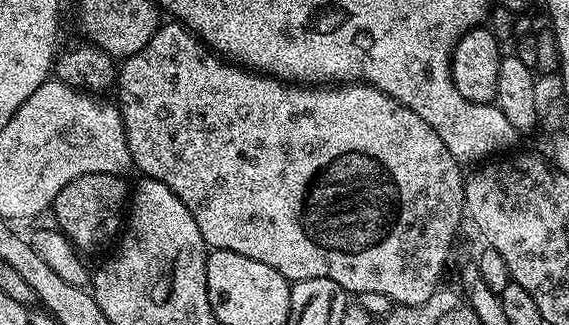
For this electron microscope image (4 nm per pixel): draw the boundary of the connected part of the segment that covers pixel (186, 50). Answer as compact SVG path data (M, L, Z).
M178 22L160 23L146 46L118 65L118 88L117 107L123 119L125 138L129 142L132 165L136 169L140 168L144 177L165 182L165 186L169 186L169 190L173 190L173 194L185 202L208 249L229 250L233 254L245 254L245 258L254 258L256 262L265 262L265 266L273 266L273 270L280 272L288 282L305 278L329 278L348 294L358 294L365 290L385 294L385 298L389 298L395 306L417 306L439 291L439 279L447 264L451 243L455 240L459 223L465 220L465 172L459 169L462 168L460 161L449 154L445 142L437 138L437 130L433 130L425 118L417 118L413 110L389 98L389 94L377 90L372 84L356 82L334 86L304 86L276 80L274 76L264 76L261 72L252 72L208 50L194 32Z

